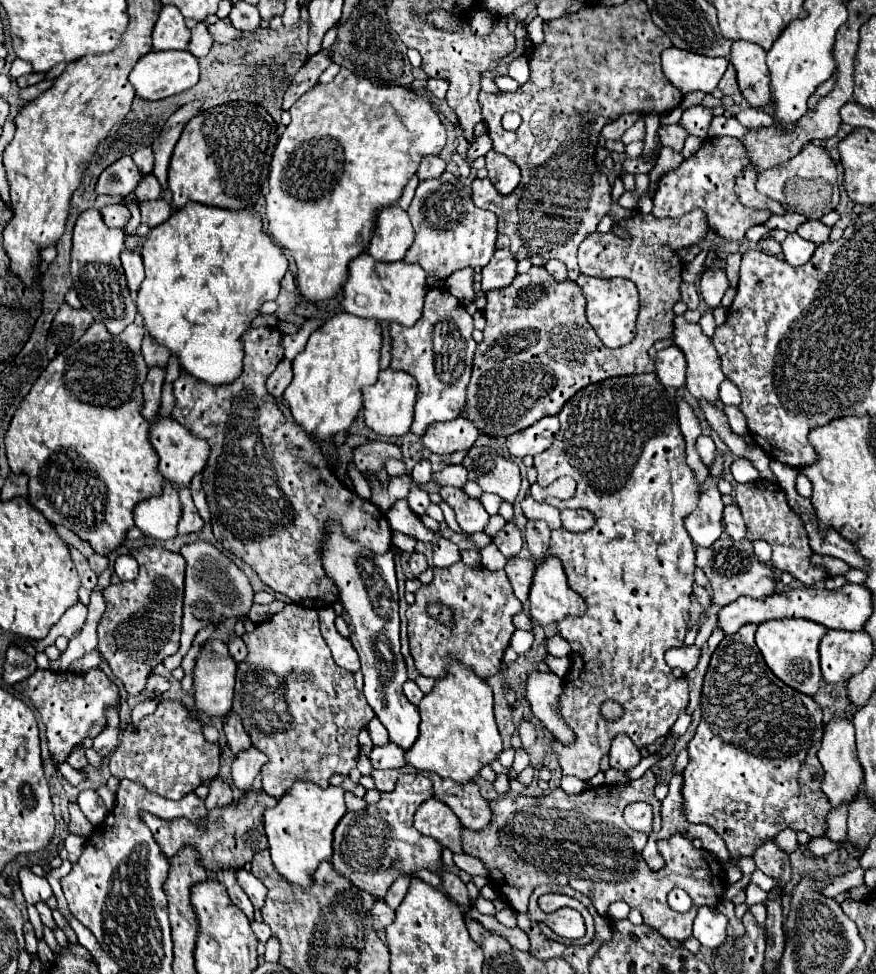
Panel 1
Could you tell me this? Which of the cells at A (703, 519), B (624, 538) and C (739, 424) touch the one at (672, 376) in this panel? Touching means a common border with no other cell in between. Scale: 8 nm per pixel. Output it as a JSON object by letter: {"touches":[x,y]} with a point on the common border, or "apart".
{"A":"apart","B":{"touches":[661,383]},"C":"apart"}

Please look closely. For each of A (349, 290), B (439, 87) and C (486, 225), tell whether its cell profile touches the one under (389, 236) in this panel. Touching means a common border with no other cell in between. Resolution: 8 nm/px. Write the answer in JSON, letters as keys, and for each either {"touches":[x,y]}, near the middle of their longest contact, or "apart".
{"A":{"touches":[382,261]},"B":"apart","C":{"touches":[413,231]}}

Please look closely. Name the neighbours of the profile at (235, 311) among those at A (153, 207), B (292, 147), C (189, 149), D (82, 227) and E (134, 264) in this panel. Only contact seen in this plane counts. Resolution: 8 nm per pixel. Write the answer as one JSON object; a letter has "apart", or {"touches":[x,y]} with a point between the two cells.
{"A":{"touches":[164,221]},"B":{"touches":[277,243]},"C":{"touches":[214,206]},"D":{"touches":[136,305]},"E":{"touches":[144,273]}}

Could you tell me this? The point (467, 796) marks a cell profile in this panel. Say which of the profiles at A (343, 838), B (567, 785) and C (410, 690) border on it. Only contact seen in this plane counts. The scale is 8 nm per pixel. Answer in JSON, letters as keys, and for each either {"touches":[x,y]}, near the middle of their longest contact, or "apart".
{"A":{"touches":[430,780]},"B":"apart","C":"apart"}

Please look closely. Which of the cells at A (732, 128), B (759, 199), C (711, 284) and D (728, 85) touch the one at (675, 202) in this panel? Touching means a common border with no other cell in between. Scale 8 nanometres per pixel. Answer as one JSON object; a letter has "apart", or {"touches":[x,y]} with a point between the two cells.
{"A":{"touches":[725,135]},"B":{"touches":[739,198]},"C":"apart","D":"apart"}

